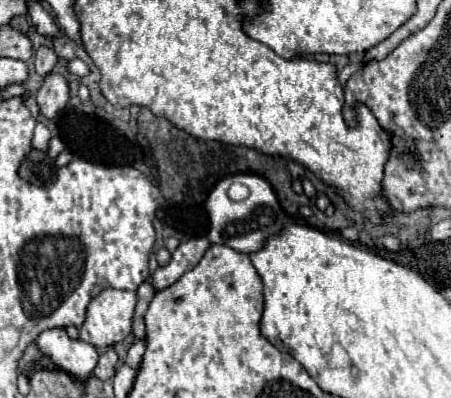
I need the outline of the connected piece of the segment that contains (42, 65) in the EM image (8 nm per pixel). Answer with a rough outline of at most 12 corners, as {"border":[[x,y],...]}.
{"border":[[41,46],[35,53],[35,70],[49,74],[58,61],[54,50]]}

